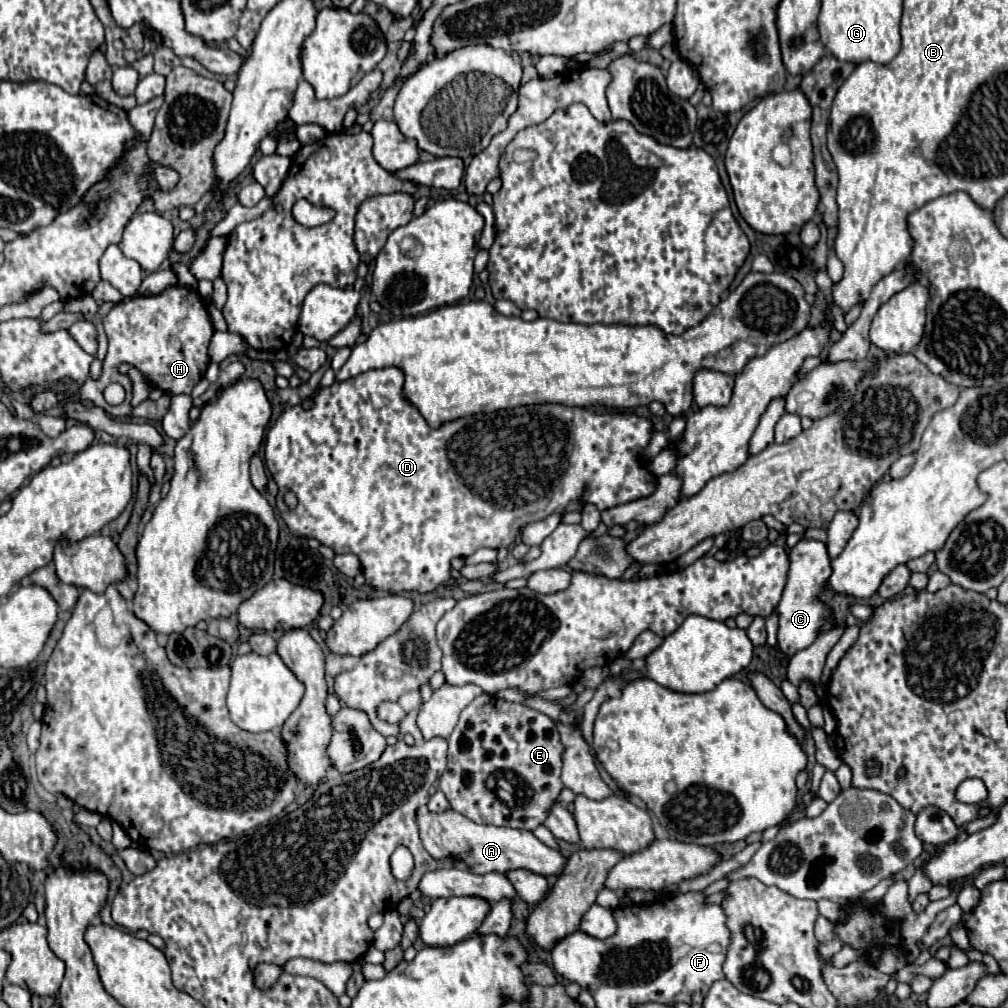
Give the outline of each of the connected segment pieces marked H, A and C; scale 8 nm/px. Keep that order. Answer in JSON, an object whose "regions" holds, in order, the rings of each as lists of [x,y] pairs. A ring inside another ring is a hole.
{"regions":[[[[173,284],[159,294],[137,296],[129,302],[119,302],[103,318],[103,326],[105,326],[105,334],[109,338],[109,350],[107,350],[107,356],[103,362],[101,376],[97,380],[93,380],[89,376],[83,384],[79,384],[77,390],[55,392],[51,388],[45,388],[45,390],[33,394],[29,406],[35,414],[45,412],[57,404],[63,404],[71,396],[71,400],[93,402],[95,406],[101,406],[113,418],[127,416],[131,412],[129,402],[131,402],[133,380],[129,378],[129,374],[119,374],[119,370],[117,370],[119,364],[131,364],[145,376],[145,380],[153,388],[159,388],[167,396],[191,394],[195,384],[205,376],[205,370],[209,366],[209,354],[207,354],[209,340],[211,340],[215,328],[213,328],[213,322],[209,318],[209,312],[207,312],[197,288]],[[111,382],[119,382],[127,392],[125,402],[119,406],[111,406],[103,398],[103,390]]],[[[427,808],[417,810],[417,824],[419,824],[419,832],[421,832],[421,842],[433,858],[445,860],[447,856],[455,854],[469,866],[471,872],[477,872],[477,874],[487,874],[487,872],[507,874],[511,870],[523,868],[523,870],[531,870],[535,874],[543,874],[545,878],[547,876],[559,878],[559,874],[563,874],[563,870],[567,868],[567,856],[563,856],[555,848],[545,846],[527,830],[475,824],[455,810],[447,810],[443,814],[433,814]]],[[[801,538],[789,550],[789,562],[791,564],[789,564],[789,574],[787,574],[787,586],[783,590],[783,598],[777,606],[777,612],[779,612],[777,640],[779,640],[783,654],[787,654],[791,658],[795,652],[811,646],[821,632],[831,630],[833,622],[829,622],[829,618],[827,618],[829,610],[817,600],[819,594],[823,592],[827,578],[831,576],[831,564],[829,564],[829,554],[827,554],[825,542]]]]}

